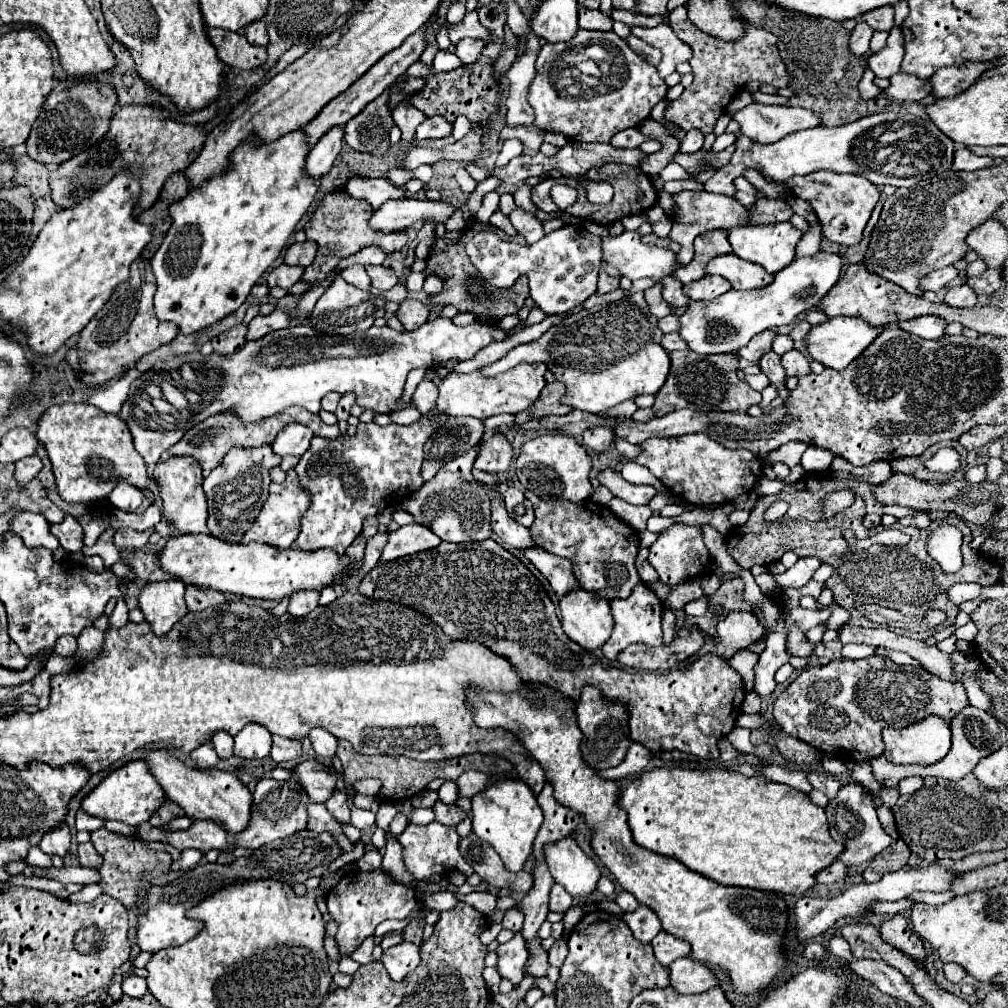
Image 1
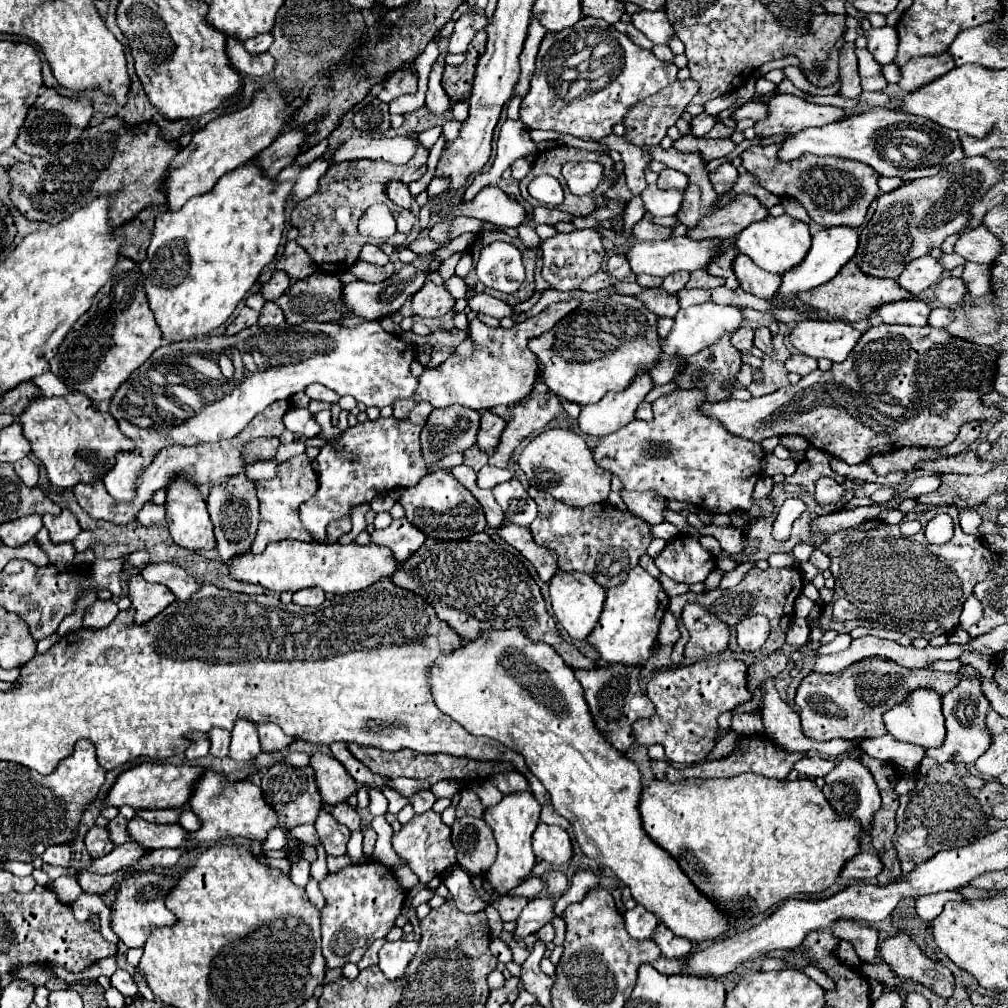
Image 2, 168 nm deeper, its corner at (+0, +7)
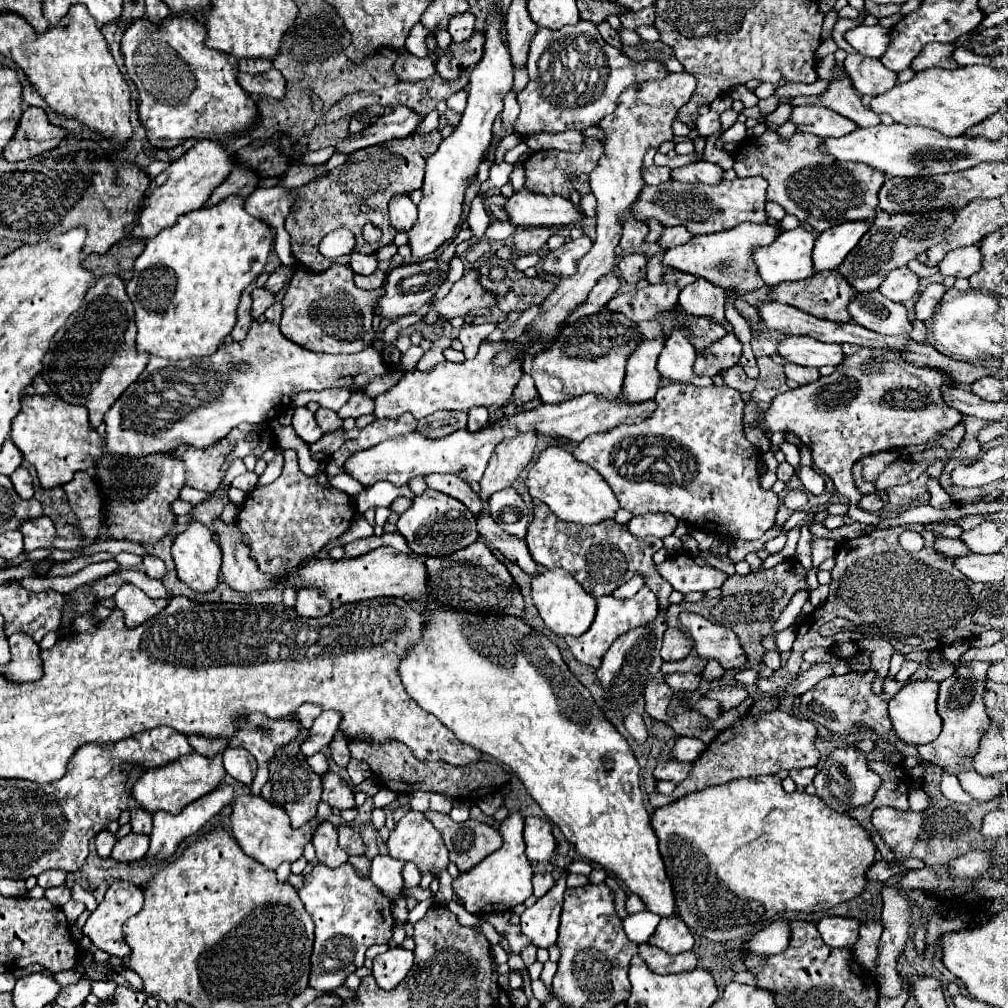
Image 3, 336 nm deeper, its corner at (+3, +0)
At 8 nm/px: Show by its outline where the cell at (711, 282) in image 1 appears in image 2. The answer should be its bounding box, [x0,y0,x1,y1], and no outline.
[686,270,724,288]

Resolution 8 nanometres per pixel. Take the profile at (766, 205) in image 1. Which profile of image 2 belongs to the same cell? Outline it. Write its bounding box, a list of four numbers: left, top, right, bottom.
[688,196,768,240]

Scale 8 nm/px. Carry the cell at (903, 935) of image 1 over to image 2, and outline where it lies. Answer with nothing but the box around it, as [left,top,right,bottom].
[880,930,952,998]

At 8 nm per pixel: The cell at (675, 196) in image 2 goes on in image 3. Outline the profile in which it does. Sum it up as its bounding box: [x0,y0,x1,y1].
[673,161,723,185]

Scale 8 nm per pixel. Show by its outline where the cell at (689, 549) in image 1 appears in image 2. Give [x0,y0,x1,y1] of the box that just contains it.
[656,536,716,582]

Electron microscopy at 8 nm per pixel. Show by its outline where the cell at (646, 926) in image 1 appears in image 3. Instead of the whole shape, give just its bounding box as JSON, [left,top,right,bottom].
[623,911,661,943]

